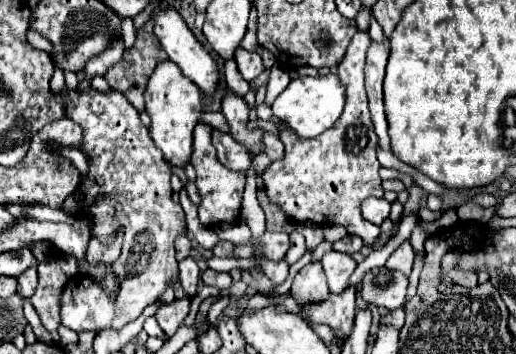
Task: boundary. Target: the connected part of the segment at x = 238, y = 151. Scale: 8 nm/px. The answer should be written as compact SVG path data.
M212 130L212 144L218 152L218 160L230 168L230 170L240 170L246 172L250 166L250 158L246 152L246 146L240 142L234 142L230 134L224 134L220 130Z

